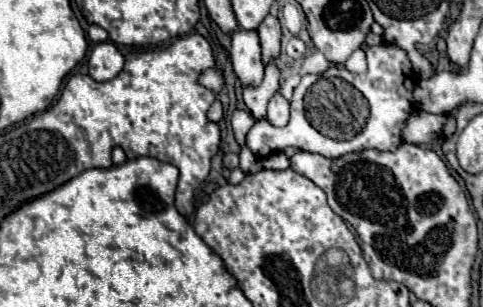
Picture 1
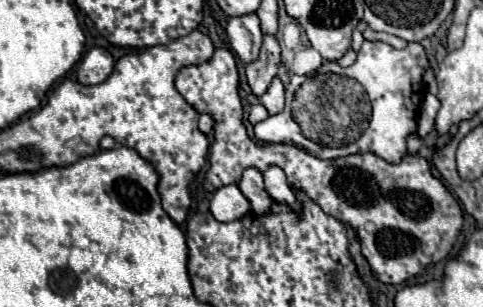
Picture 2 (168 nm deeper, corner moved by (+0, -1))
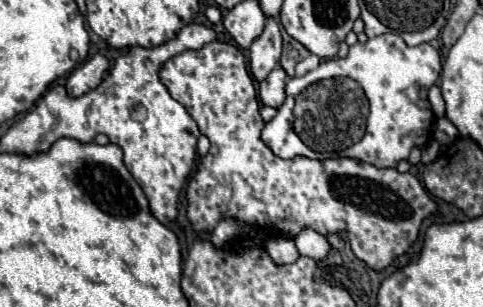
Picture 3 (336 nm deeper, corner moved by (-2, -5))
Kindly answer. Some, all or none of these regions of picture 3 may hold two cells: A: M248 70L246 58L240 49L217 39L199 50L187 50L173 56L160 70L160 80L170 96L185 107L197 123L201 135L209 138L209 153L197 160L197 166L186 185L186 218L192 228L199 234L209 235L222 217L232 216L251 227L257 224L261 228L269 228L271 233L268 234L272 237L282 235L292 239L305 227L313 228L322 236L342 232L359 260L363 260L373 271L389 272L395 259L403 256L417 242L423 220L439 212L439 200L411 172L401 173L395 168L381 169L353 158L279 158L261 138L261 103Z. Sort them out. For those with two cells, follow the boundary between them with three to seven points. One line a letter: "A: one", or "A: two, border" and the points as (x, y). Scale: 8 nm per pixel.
A: one

